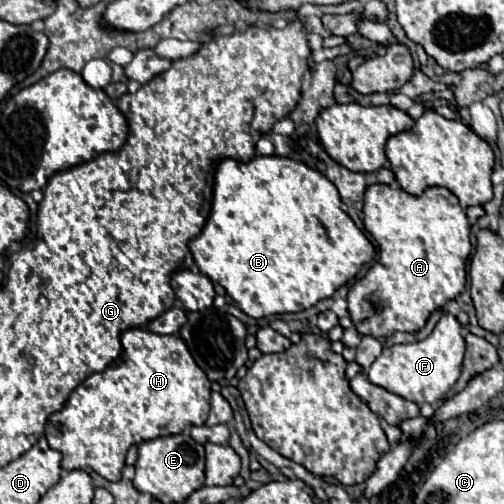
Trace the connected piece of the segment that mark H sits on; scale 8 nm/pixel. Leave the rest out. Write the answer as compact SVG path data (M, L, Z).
M135 327L135 329L127 329L127 331L121 335L121 347L123 347L123 351L127 351L127 353L119 355L105 371L89 375L79 387L75 387L75 389L71 391L71 395L67 397L63 409L57 411L57 413L53 413L53 415L47 419L45 437L47 437L47 441L49 441L49 445L51 445L53 449L57 449L57 451L63 453L61 467L63 467L65 471L89 469L89 467L91 467L93 471L97 471L97 473L99 473L101 477L105 477L107 481L119 481L119 479L121 479L121 469L125 467L125 453L127 453L127 449L129 449L131 445L139 445L139 443L143 443L143 441L157 439L157 437L165 437L165 435L183 433L187 427L191 427L191 425L203 425L205 419L207 419L207 413L209 413L209 397L211 397L211 381L205 377L205 373L203 373L203 371L199 369L199 365L193 361L191 353L189 353L185 341L181 341L181 337L177 337L177 335L157 335L157 333L149 331L149 329L139 329L139 327Z

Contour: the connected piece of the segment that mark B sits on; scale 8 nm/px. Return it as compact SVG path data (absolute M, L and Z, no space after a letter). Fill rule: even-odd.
M257 155L247 163L223 159L217 165L211 213L203 231L191 239L189 249L199 271L219 283L237 307L255 319L313 307L317 301L331 297L359 273L361 265L375 257L371 241L341 209L337 187L305 163L279 155Z

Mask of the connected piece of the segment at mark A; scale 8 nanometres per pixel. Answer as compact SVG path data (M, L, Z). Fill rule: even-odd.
M371 185L371 187L365 191L365 199L363 199L363 225L365 225L365 229L371 233L371 237L373 237L373 239L377 241L377 245L379 245L379 259L377 259L377 263L365 273L363 279L359 279L359 281L355 281L355 283L351 285L351 289L349 289L349 293L347 293L349 315L351 315L355 327L357 327L357 331L359 331L361 335L371 335L371 337L381 339L381 337L387 337L387 335L391 335L391 333L395 333L395 331L417 333L419 329L425 327L425 323L427 323L427 319L429 319L429 315L431 315L433 311L441 309L449 299L455 299L455 297L465 289L467 282L465 264L470 256L471 249L473 249L473 247L471 247L471 239L469 239L471 229L469 229L467 215L465 215L465 211L461 209L457 197L455 197L449 189L445 189L445 187L427 187L427 189L423 191L423 195L417 197L417 195L409 195L409 193L403 191L403 189L393 189L393 187L389 187L389 185Z

